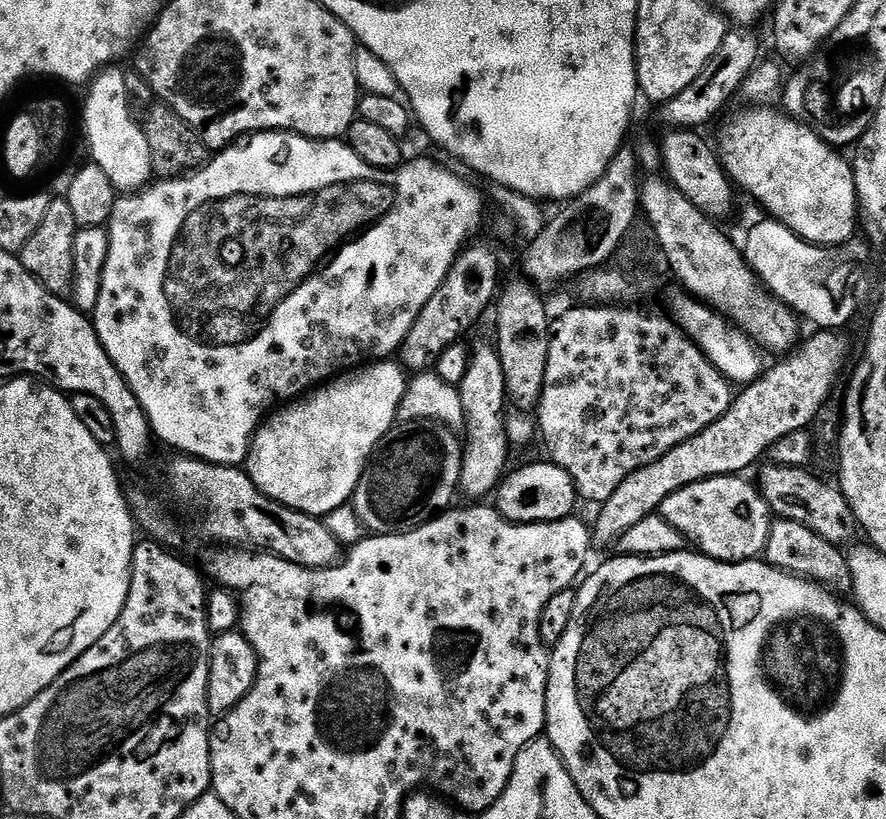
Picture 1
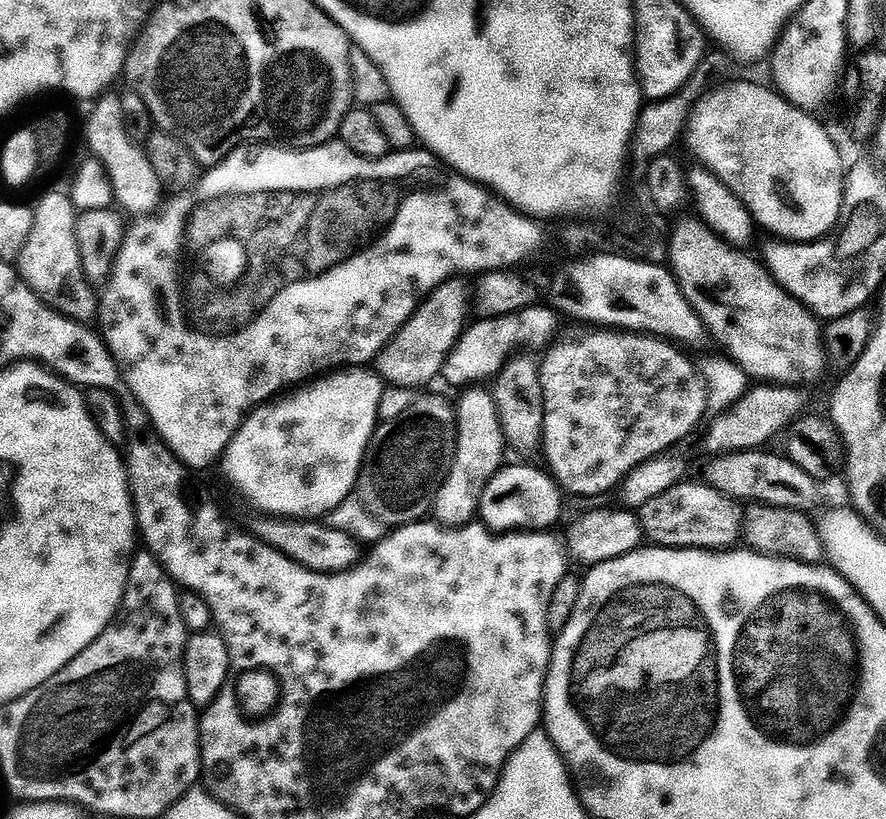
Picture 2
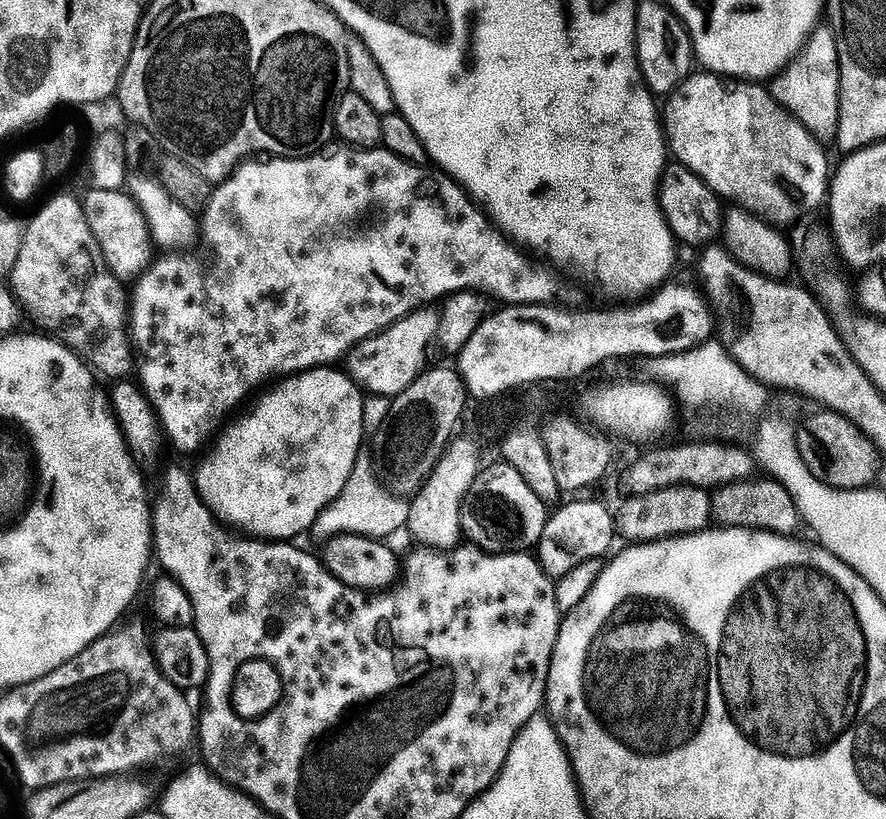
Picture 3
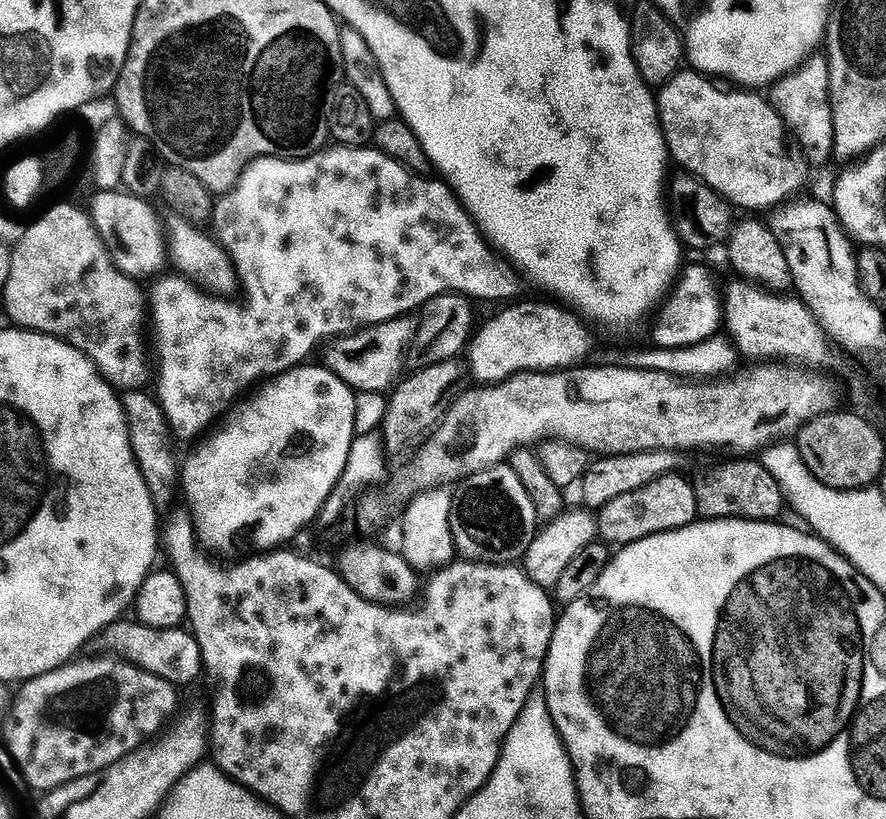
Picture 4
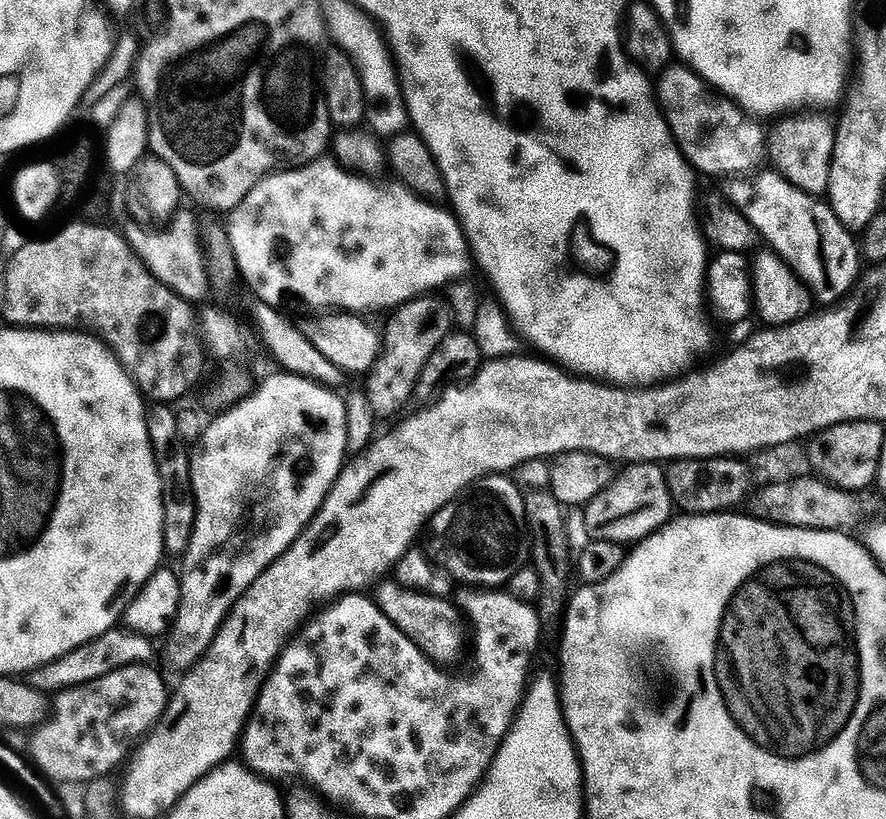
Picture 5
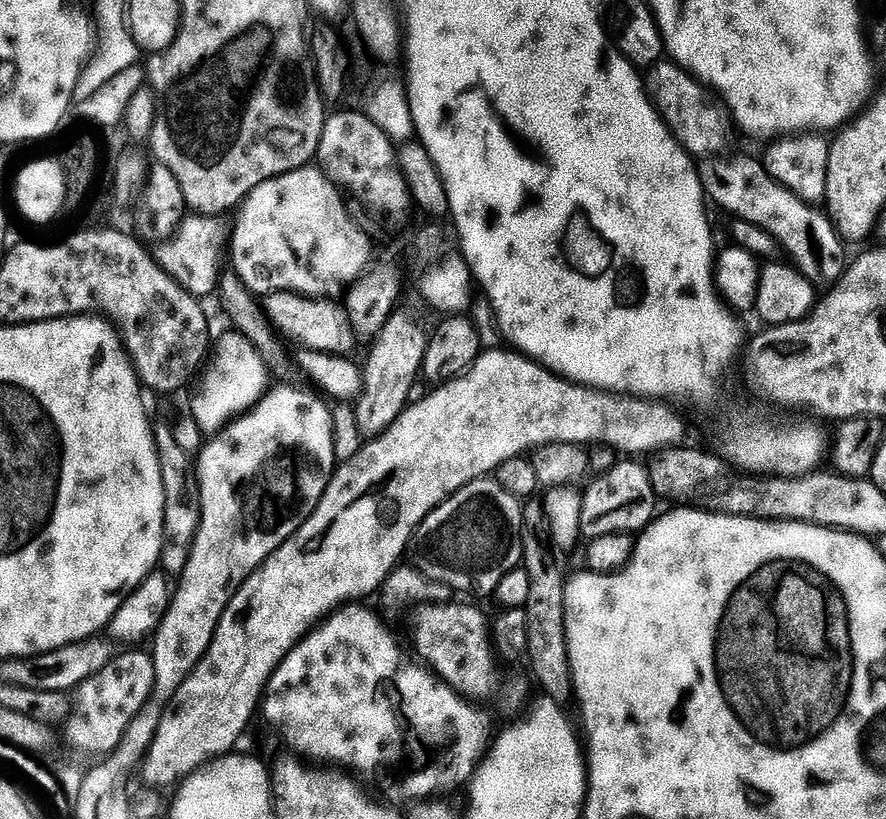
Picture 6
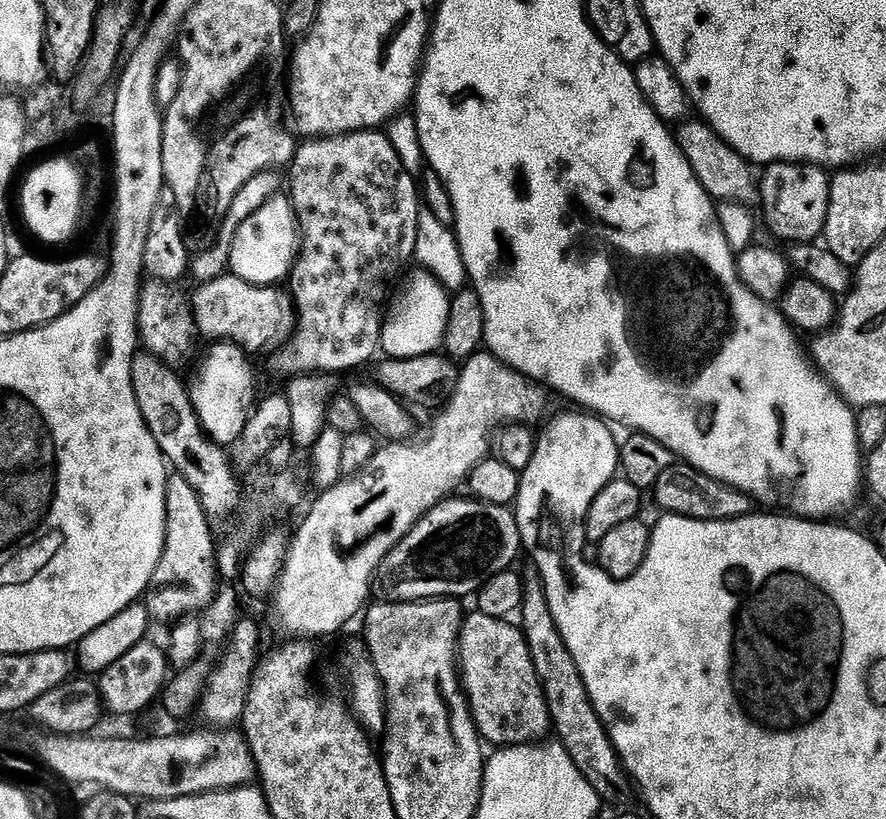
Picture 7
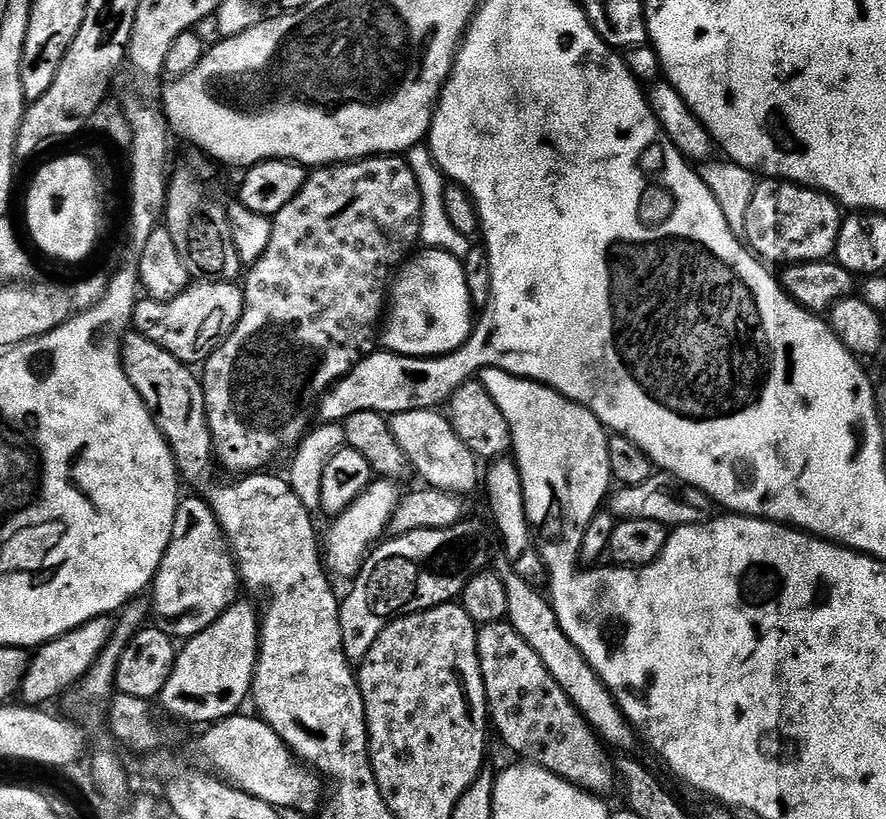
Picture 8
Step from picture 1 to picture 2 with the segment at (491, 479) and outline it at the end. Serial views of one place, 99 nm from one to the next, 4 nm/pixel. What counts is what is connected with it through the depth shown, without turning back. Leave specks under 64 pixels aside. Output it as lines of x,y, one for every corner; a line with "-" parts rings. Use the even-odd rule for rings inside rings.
472,386
465,392
456,406
457,442
455,460
448,472
443,486
436,492
433,500
433,517
441,527
464,527
476,516
482,489
489,484
490,478
503,467
504,448
508,443
504,439
499,414
493,393

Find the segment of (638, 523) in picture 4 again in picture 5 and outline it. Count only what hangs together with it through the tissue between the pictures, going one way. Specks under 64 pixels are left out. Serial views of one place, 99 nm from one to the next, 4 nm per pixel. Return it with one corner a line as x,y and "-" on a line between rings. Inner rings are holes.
639,463
625,467
616,481
582,509
588,540
605,540
635,546
653,536
674,519
674,503
667,471
659,463

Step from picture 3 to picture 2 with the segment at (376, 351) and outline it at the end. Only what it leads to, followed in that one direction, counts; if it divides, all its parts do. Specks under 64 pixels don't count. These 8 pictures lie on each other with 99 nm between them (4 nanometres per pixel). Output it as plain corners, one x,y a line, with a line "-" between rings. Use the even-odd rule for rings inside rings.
452,282
439,285
376,357
374,368
385,385
420,390
423,384
430,383
435,376
439,377
443,373
444,363
465,331
464,319
468,316
468,308
470,312
469,289
467,292
454,285

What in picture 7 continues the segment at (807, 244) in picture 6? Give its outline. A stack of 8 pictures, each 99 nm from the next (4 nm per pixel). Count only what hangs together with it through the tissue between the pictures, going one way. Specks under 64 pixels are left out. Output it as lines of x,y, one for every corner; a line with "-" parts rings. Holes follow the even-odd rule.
688,122
681,123
675,129
674,135
686,162
690,162
690,170
694,170
698,182
706,189
713,201
732,201
745,206
752,206
752,203
755,205
760,198
760,189
757,177
755,175
752,177
753,165
749,164
743,156
739,156
709,124
703,122
697,124
697,128
691,128

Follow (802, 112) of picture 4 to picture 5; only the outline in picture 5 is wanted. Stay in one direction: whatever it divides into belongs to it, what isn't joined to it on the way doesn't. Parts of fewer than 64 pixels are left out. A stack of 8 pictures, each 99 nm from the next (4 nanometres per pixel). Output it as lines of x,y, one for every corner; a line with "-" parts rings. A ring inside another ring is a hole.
788,114
783,117
779,121
780,125
777,126
776,129
771,129
770,132
770,158
772,162
776,162
774,164
775,171
779,172
781,176
785,176
791,184
794,186
798,186
798,190
802,190
803,192
808,192
810,195
820,198
827,193
828,183
830,182
830,166
832,165
832,155
834,154
834,146
836,145
836,129
834,127
833,121
828,121
824,116
792,116
796,114

